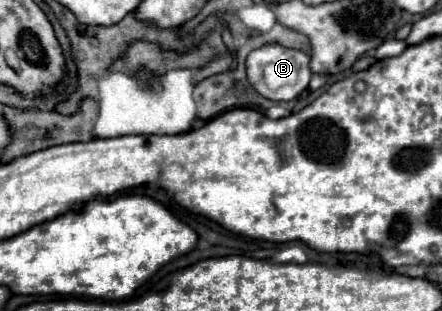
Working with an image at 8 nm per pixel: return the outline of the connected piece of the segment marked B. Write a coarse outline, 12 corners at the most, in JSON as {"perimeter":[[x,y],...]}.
{"perimeter":[[281,44],[247,56],[247,80],[287,102],[311,80],[309,56]]}

